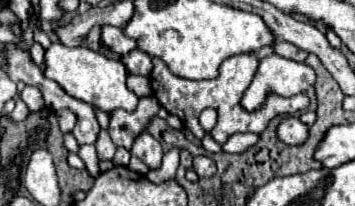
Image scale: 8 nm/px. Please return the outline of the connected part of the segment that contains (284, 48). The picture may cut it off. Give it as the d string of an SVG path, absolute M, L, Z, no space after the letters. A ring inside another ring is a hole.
M279 41L275 43L275 53L281 55L281 57L287 57L287 59L295 59L295 61L305 61L309 53L305 53L303 49L297 49L293 43L287 43L287 41Z

